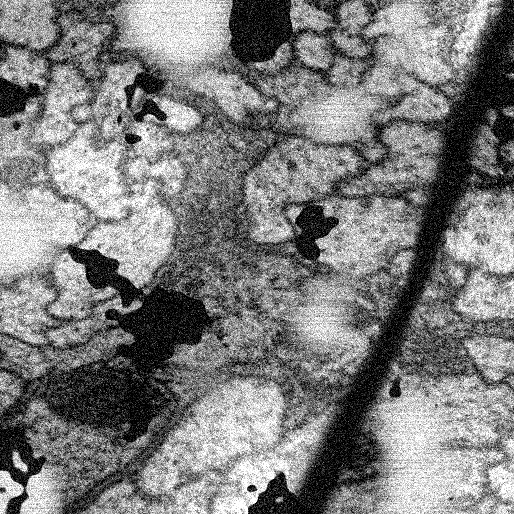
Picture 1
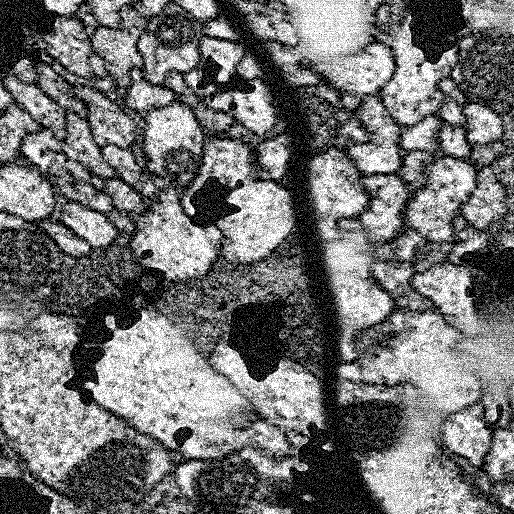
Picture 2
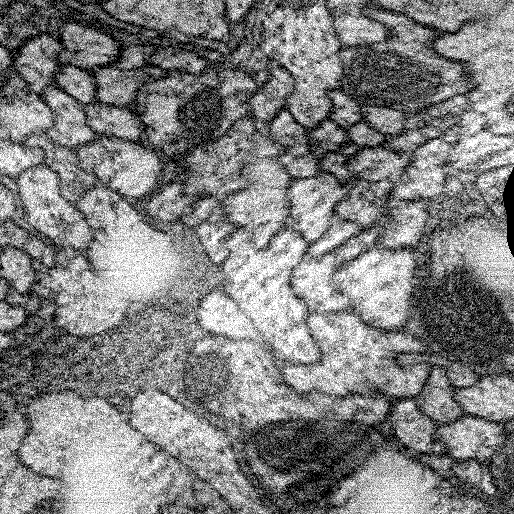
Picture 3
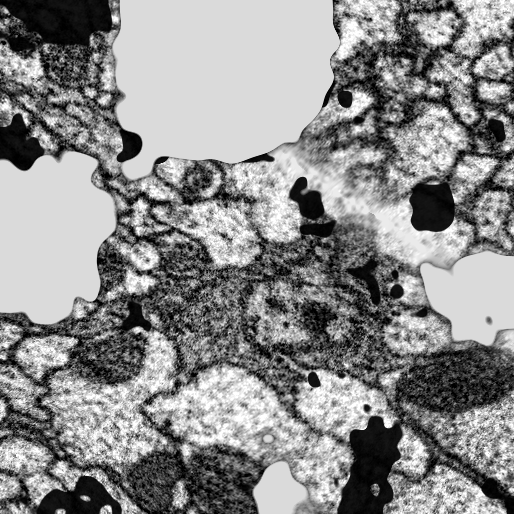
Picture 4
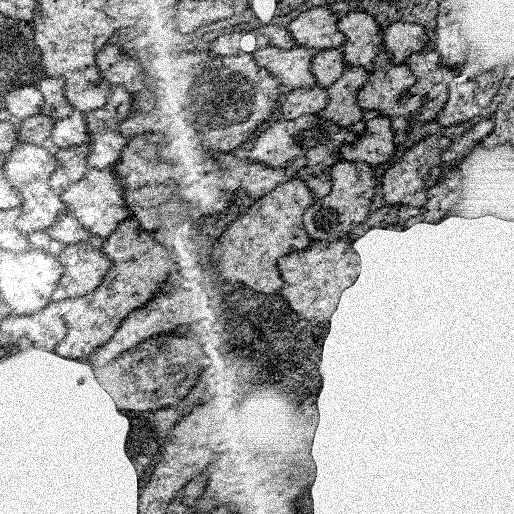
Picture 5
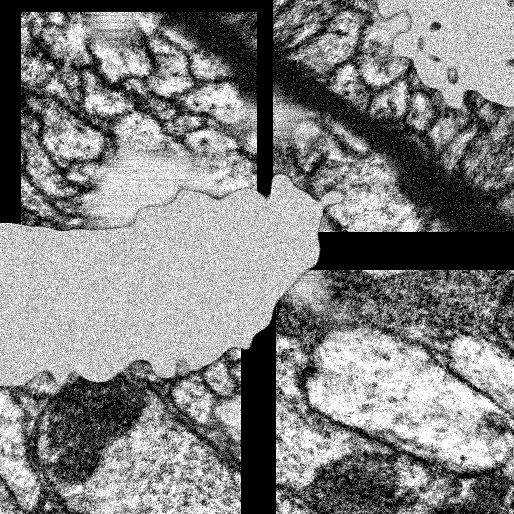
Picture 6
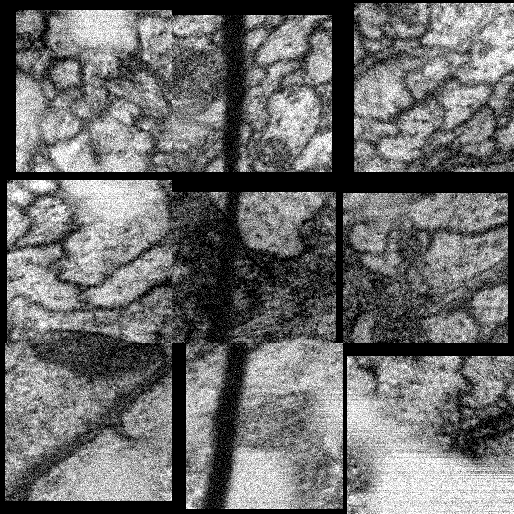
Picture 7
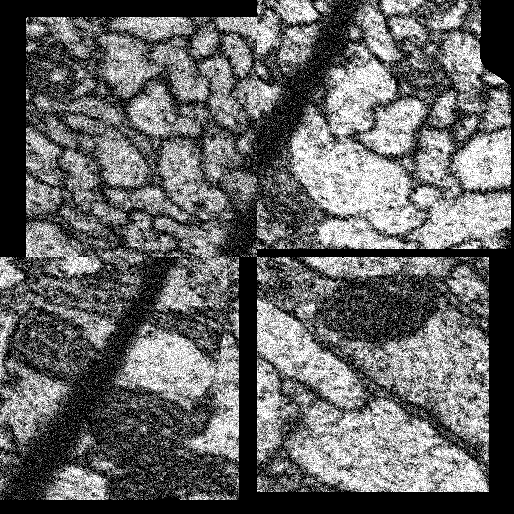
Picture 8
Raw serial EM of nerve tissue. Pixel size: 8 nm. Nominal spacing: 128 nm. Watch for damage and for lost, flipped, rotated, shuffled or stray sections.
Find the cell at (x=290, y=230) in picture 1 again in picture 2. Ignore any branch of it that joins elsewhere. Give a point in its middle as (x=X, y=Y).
(x=258, y=215)

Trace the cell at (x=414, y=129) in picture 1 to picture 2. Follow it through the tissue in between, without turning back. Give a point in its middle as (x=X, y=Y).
(x=173, y=145)

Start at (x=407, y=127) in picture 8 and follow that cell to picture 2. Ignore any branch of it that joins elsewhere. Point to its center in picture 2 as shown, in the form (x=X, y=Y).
(x=382, y=220)

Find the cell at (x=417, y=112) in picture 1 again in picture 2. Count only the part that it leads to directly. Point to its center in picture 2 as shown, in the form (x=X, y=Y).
(x=140, y=96)

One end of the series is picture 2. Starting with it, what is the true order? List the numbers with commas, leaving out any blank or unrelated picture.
2, 6, 3, 5, 7, 4, 8, 1

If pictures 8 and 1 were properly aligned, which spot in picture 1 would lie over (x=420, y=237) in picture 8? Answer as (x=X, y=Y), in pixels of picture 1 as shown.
(x=65, y=330)

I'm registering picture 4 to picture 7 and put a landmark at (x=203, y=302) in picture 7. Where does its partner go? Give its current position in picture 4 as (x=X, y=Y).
(x=344, y=309)

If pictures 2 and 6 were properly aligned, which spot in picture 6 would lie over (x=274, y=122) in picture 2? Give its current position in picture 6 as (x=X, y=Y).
(x=234, y=113)

